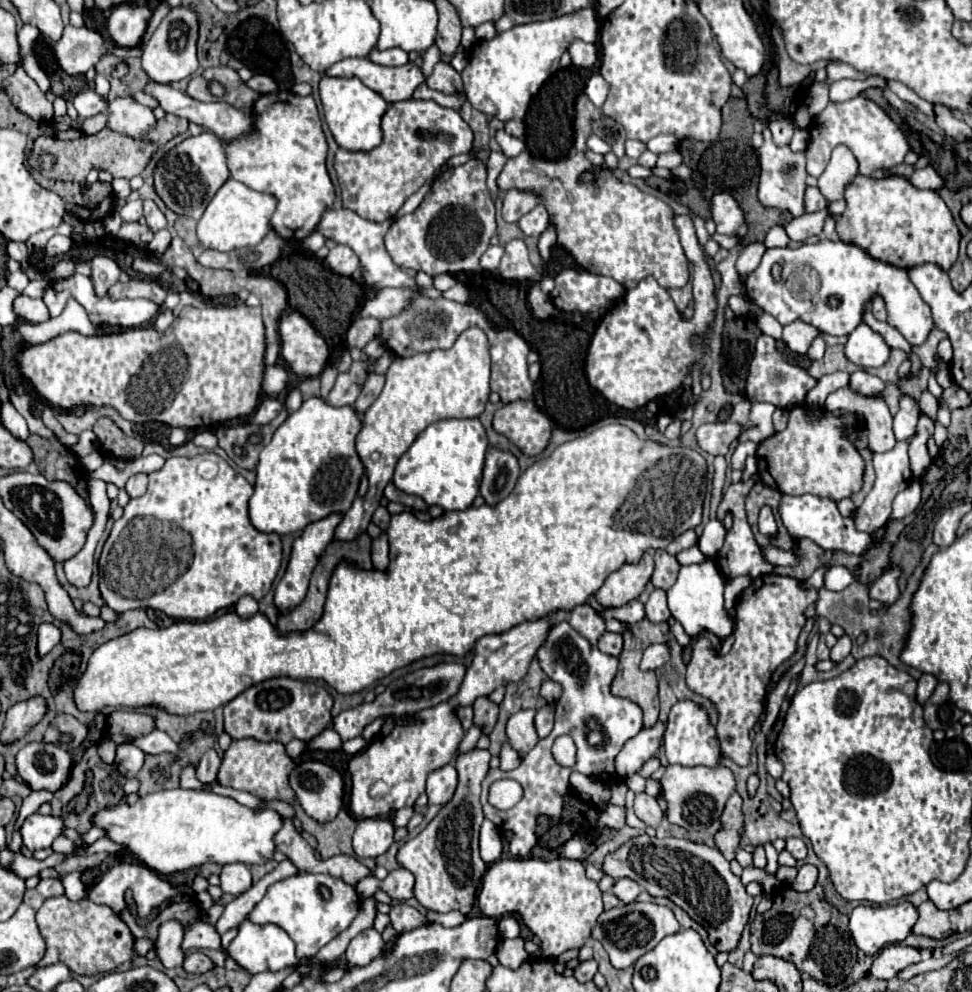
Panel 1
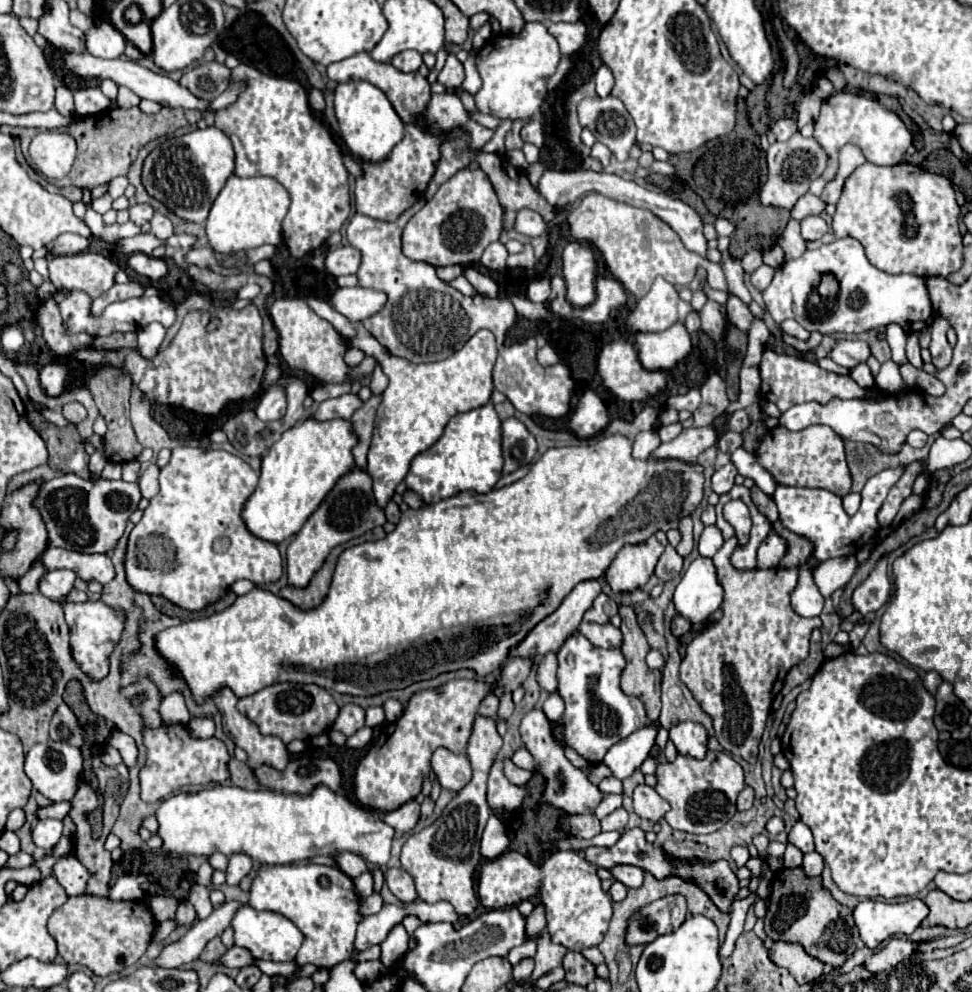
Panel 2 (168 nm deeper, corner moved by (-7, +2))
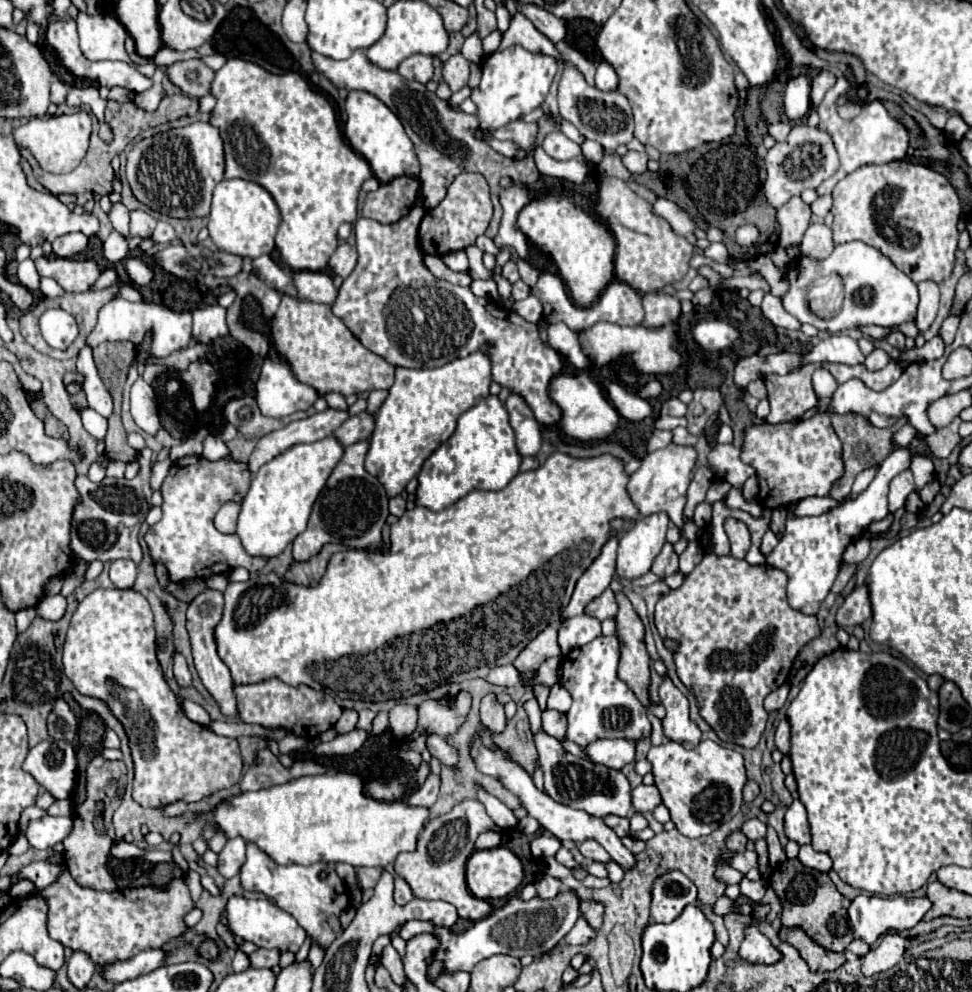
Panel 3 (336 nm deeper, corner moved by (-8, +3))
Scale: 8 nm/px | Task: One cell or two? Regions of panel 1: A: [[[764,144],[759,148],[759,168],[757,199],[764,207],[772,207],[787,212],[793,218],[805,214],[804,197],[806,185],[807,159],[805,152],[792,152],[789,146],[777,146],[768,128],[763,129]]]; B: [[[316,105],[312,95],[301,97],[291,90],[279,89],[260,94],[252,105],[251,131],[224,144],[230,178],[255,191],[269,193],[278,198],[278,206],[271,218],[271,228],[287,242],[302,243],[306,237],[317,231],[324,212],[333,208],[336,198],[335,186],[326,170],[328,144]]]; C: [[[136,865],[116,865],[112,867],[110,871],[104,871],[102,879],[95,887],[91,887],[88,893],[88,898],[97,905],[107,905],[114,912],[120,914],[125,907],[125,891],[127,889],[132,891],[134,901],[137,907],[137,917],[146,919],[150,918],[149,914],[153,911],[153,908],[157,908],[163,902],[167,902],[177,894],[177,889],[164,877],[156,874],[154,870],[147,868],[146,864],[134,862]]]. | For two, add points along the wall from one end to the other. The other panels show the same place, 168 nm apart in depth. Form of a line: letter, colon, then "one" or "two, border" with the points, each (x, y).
A: one
B: one
C: one

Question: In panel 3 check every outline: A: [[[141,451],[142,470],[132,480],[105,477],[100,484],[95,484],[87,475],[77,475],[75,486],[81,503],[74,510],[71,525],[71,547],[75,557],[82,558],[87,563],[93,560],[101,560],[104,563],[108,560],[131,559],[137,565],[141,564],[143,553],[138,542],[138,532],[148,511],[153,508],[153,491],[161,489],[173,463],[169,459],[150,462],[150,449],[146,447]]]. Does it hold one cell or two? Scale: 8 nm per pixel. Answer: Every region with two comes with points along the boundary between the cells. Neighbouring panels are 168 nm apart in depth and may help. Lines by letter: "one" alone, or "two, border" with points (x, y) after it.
A: two, border (154, 462), (151, 465), (149, 478), (149, 486), (152, 491)

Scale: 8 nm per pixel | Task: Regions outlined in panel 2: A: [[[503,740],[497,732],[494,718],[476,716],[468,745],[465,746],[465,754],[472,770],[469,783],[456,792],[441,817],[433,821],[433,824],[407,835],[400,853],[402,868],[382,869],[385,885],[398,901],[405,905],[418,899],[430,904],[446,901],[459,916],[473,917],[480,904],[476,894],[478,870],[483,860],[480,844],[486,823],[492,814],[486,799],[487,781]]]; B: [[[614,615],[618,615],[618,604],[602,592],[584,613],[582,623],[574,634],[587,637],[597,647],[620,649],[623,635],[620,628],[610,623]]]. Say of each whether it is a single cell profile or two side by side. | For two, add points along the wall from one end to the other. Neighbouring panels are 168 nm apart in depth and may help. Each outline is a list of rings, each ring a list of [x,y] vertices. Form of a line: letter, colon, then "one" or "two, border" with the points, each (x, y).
A: two, border (401, 868), (404, 868), (413, 878), (418, 898)
B: two, border (582, 622), (596, 622), (609, 623)

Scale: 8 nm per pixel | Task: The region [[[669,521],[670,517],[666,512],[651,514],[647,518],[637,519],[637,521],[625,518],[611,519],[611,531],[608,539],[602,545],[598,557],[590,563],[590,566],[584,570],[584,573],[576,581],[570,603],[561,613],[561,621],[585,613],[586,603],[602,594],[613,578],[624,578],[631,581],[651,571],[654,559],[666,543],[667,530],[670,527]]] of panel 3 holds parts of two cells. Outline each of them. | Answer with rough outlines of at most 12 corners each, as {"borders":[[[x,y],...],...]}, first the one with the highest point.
{"borders":[[[666,512],[637,519],[619,540],[617,578],[651,571]],[[613,518],[598,557],[576,581],[561,621],[586,603],[616,578],[619,540],[633,519]]]}

